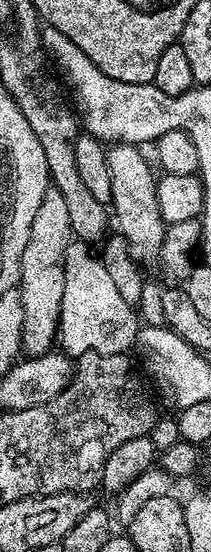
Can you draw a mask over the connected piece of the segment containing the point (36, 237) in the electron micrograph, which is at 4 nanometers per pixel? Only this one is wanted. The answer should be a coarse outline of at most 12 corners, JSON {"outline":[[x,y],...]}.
{"outline":[[49,187],[20,263],[20,347],[57,343],[64,251],[66,198]]}

